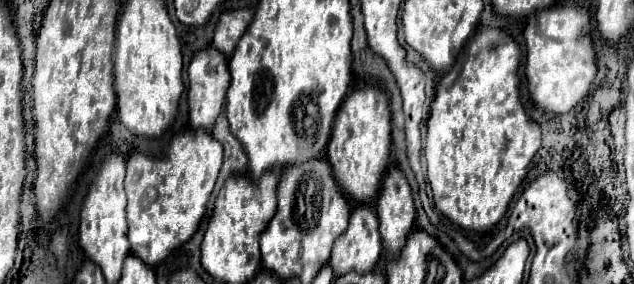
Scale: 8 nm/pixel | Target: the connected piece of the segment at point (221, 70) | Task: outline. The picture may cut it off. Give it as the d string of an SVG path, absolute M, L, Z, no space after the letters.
M206 46L204 50L194 54L188 66L188 110L190 110L188 116L190 116L192 128L210 130L214 126L214 120L224 106L228 84L230 84L230 72L228 72L228 60L224 54L218 54L214 46Z

